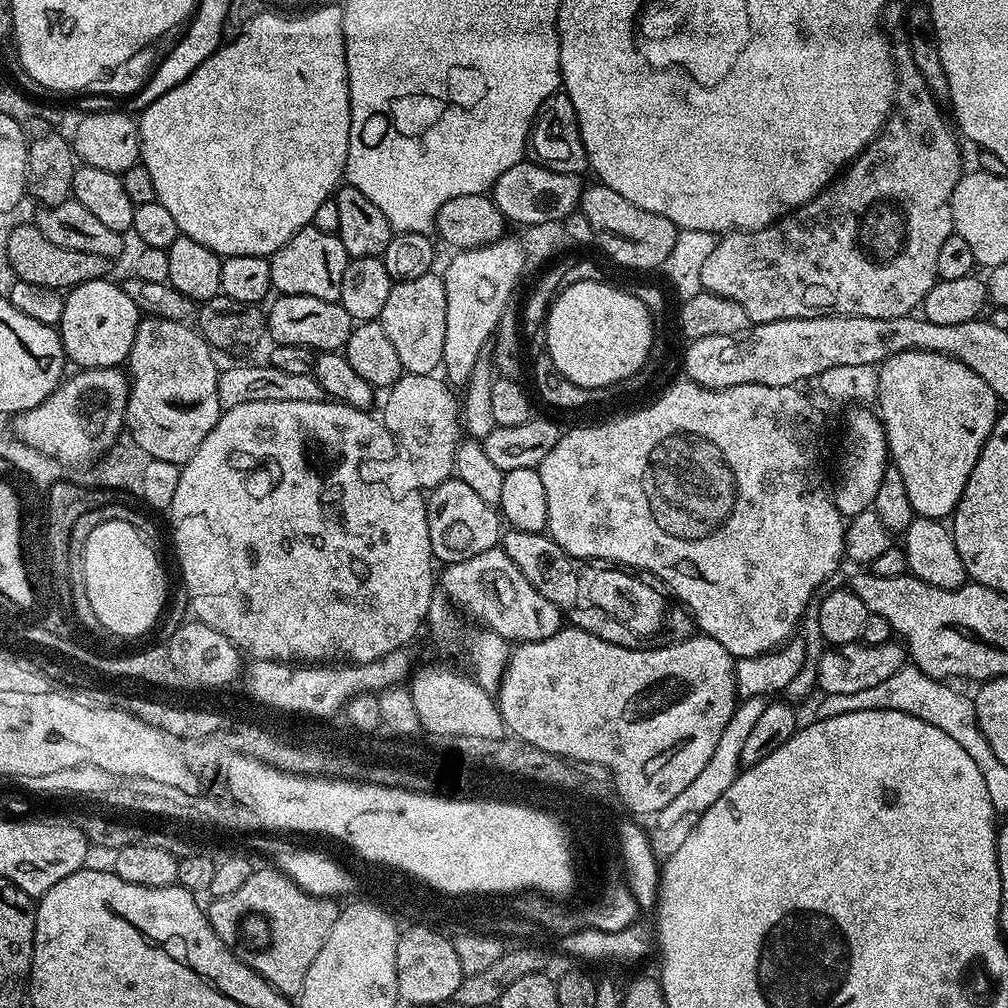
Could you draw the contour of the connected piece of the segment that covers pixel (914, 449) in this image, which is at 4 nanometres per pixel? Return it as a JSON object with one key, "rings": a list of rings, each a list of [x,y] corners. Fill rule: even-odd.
{"rings":[[[910,350],[894,354],[879,365],[878,394],[874,404],[888,439],[891,463],[898,474],[902,474],[902,482],[906,482],[906,494],[910,494],[913,513],[938,521],[951,517],[962,498],[962,490],[966,490],[978,454],[996,425],[998,401],[994,390],[990,390],[970,366],[954,358],[926,350]]]}

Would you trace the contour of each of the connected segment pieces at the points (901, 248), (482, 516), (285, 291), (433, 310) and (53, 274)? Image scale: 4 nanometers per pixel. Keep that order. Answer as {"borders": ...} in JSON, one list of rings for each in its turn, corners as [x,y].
{"borders":[[[[897,47],[894,59],[896,62],[896,103],[892,115],[880,129],[880,135],[875,136],[865,146],[863,152],[859,152],[855,160],[839,176],[835,177],[831,184],[827,184],[814,199],[806,202],[801,208],[795,208],[793,212],[780,217],[776,223],[759,228],[757,232],[730,232],[721,235],[713,243],[710,255],[702,266],[702,289],[718,294],[727,300],[738,302],[738,306],[742,306],[742,310],[746,310],[752,324],[765,324],[790,318],[818,318],[819,316],[898,318],[915,313],[923,305],[928,291],[936,284],[938,250],[941,248],[942,242],[946,242],[946,238],[954,235],[952,195],[962,175],[962,169],[960,169],[961,141],[958,139],[953,125],[949,121],[949,125],[944,121],[944,116],[940,113],[941,101],[926,86],[926,78],[922,78],[922,70],[918,70],[918,66],[914,66],[914,58],[908,47]]],[[[453,478],[431,489],[428,494],[426,503],[432,554],[441,565],[469,560],[474,554],[482,554],[501,543],[502,517],[499,511],[482,502],[466,482]]],[[[311,226],[303,228],[268,260],[273,289],[286,296],[309,296],[337,302],[342,294],[342,274],[346,274],[349,259],[346,246],[342,246],[337,233],[323,232]]],[[[429,274],[393,283],[378,323],[382,330],[386,330],[386,338],[390,338],[394,345],[398,362],[402,362],[407,375],[433,375],[444,363],[446,346],[446,290],[443,279]]],[[[20,224],[8,236],[8,264],[12,267],[12,276],[22,282],[34,282],[38,286],[50,286],[61,290],[77,288],[79,284],[103,280],[109,275],[108,271],[114,267],[113,261],[107,260],[102,254],[86,254],[86,250],[66,250],[66,246],[58,246],[42,234],[42,230],[35,224]]]]}

